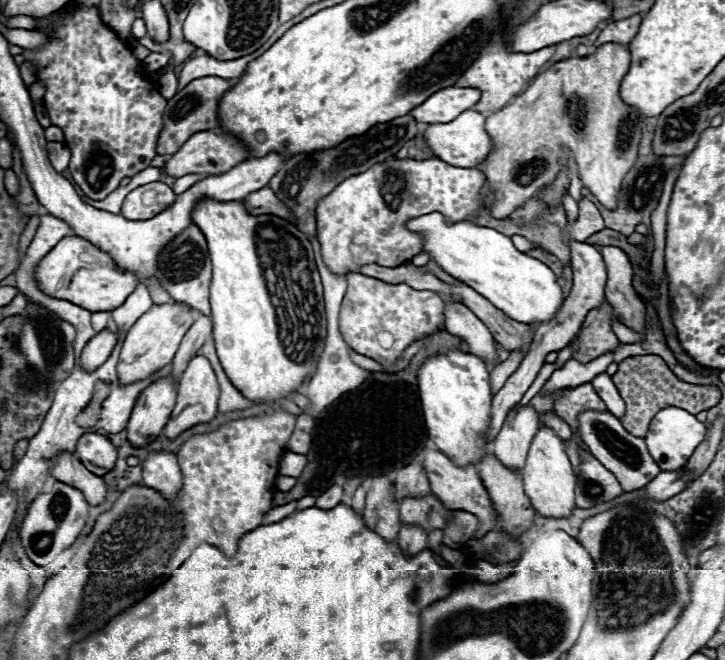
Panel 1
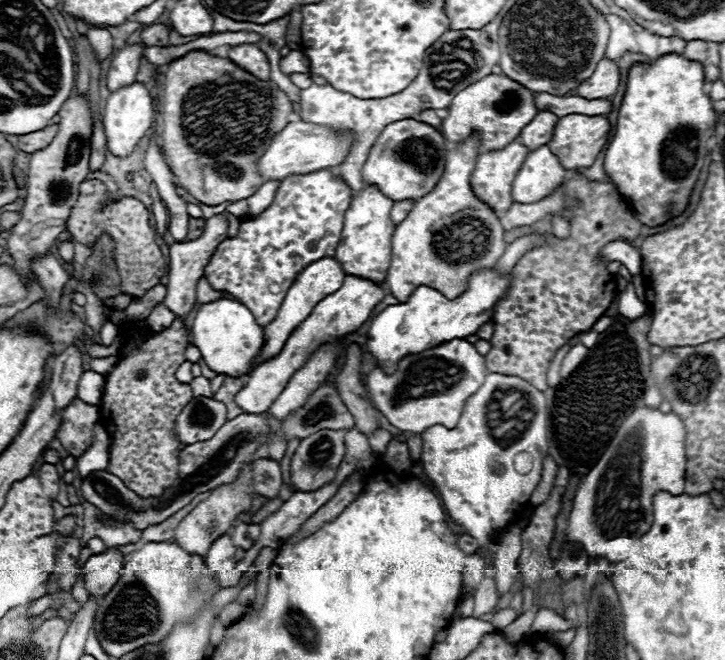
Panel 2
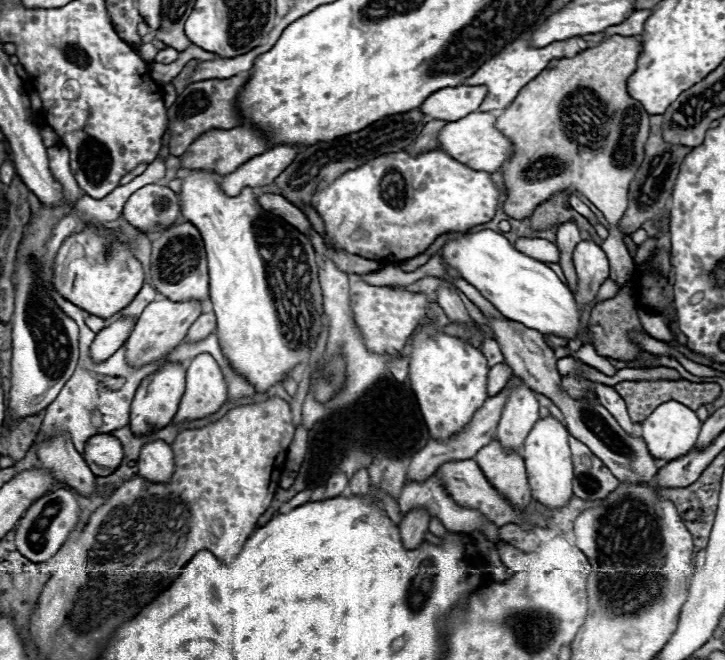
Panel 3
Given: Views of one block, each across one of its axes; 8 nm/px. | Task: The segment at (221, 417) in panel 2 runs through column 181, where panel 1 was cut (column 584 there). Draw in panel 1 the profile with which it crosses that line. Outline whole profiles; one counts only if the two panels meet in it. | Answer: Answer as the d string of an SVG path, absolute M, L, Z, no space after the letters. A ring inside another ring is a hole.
M588 410L588 412L580 414L580 434L582 434L584 444L592 452L592 456L598 458L606 466L606 470L610 470L618 478L618 482L622 484L622 488L626 492L646 486L648 482L652 482L652 478L656 478L656 474L660 474L660 468L648 454L644 440L628 434L624 430L624 426L620 426L620 420L616 416L612 416L610 412Z

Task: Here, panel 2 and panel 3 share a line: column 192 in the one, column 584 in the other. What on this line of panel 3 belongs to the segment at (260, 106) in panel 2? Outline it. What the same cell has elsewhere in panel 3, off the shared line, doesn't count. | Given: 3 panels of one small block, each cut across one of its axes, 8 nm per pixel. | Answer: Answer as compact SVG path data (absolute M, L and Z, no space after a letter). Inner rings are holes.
M610 36L574 58L552 60L532 82L528 82L528 86L524 86L524 90L520 90L516 100L496 120L496 128L514 142L514 156L502 168L508 190L504 212L516 220L526 220L542 202L560 192L574 190L586 196L610 222L610 236L602 242L602 250L610 260L610 278L618 286L624 286L630 280L634 262L622 242L624 234L618 232L616 222L628 208L628 186L644 160L644 142L650 134L650 114L640 102L630 98L626 88L628 76L636 72L640 52L640 36Z

